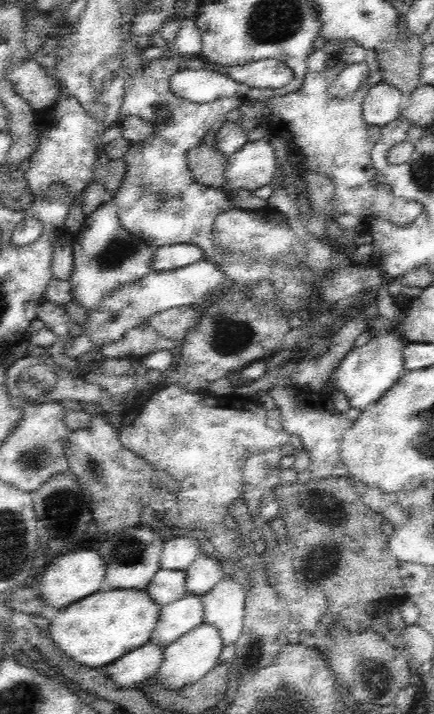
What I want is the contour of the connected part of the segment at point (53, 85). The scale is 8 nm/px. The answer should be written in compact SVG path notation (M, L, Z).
M28 58L8 74L15 92L29 103L34 112L52 107L62 91L60 83L48 71Z

